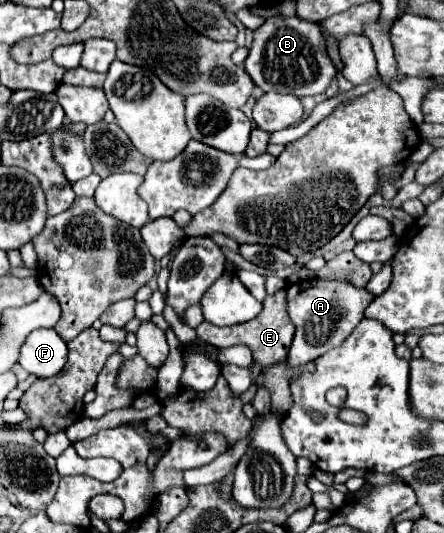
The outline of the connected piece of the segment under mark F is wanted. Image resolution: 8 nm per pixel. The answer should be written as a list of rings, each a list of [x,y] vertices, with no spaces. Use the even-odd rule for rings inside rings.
[[[38,328],[28,334],[22,344],[20,366],[36,378],[48,378],[58,374],[66,364],[66,342],[52,328]]]

